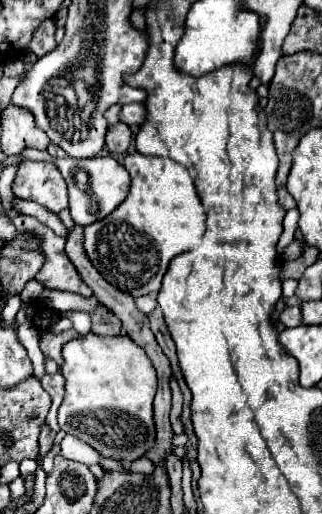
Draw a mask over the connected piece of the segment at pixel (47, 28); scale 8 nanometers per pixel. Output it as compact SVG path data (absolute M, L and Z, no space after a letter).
M51 18L43 20L43 22L39 24L39 28L33 32L33 38L31 38L31 42L29 42L29 50L31 50L33 54L37 54L39 58L45 56L47 52L51 52L51 50L57 46L53 34L55 34L55 24L53 24L53 20L51 20Z

